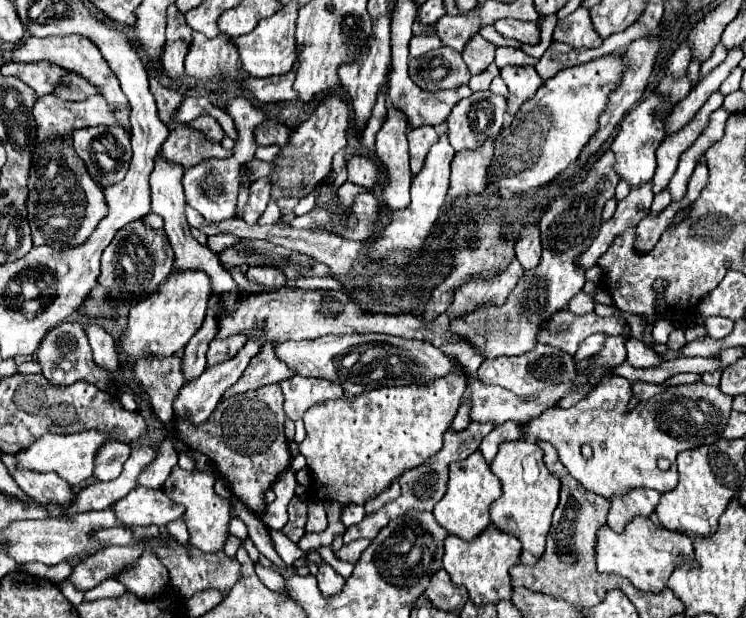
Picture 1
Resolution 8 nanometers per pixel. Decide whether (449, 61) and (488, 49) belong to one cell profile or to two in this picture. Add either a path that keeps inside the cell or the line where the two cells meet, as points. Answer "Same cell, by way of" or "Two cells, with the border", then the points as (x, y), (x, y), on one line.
Two cells, with the border (462, 53), (463, 60), (465, 61), (465, 64), (467, 65), (467, 68), (469, 69), (469, 72), (472, 75)

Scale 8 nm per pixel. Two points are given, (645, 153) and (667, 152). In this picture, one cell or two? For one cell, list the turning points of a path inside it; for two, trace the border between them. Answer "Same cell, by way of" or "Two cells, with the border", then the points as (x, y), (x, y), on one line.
Two cells, with the border (651, 182), (657, 167), (657, 148), (659, 148), (667, 136)

